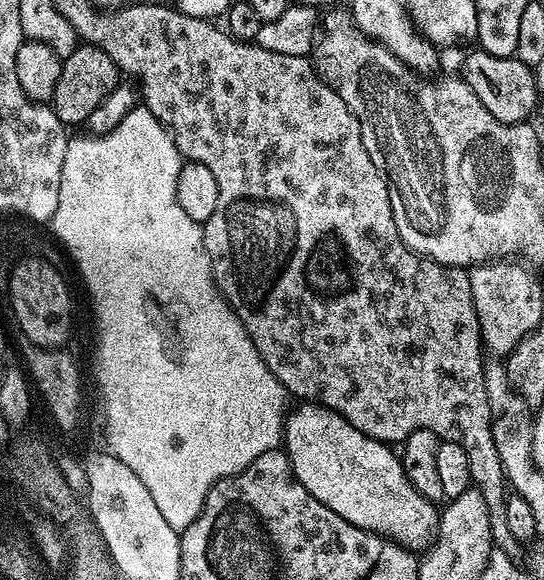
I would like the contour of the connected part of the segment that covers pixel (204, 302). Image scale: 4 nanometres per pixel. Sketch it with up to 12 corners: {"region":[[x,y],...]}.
{"region":[[147,107],[73,138],[51,234],[100,311],[107,450],[180,529],[286,392]]}

